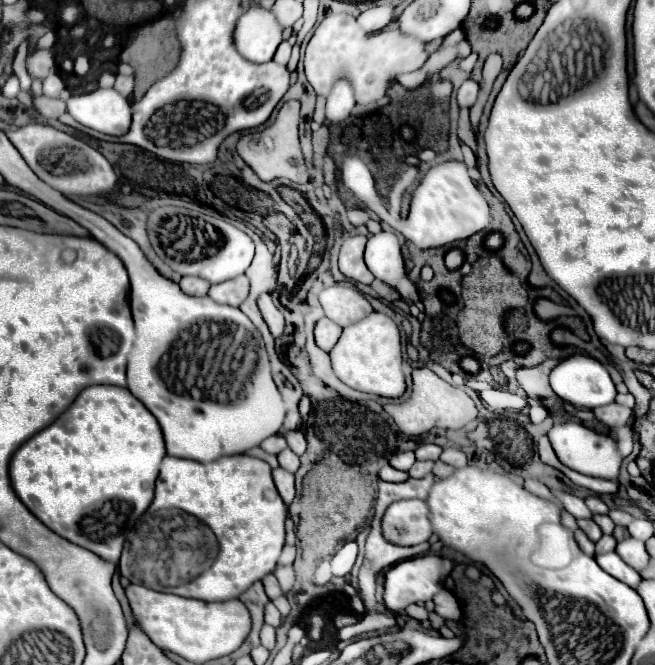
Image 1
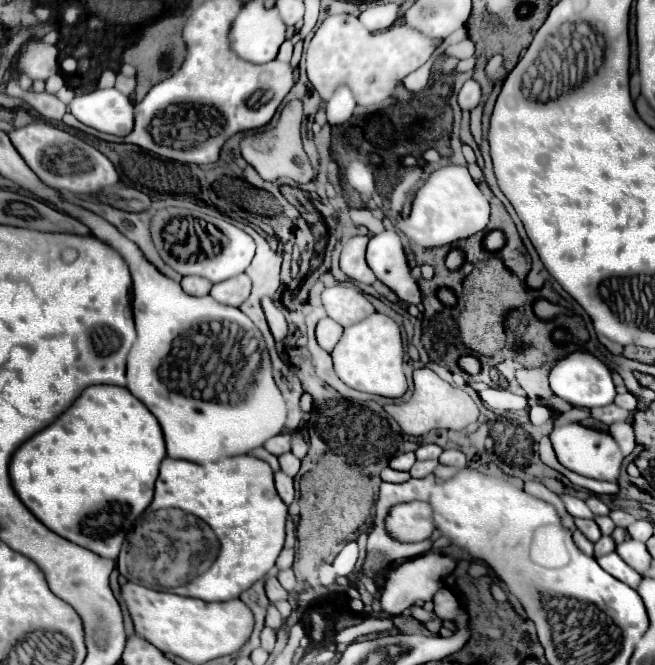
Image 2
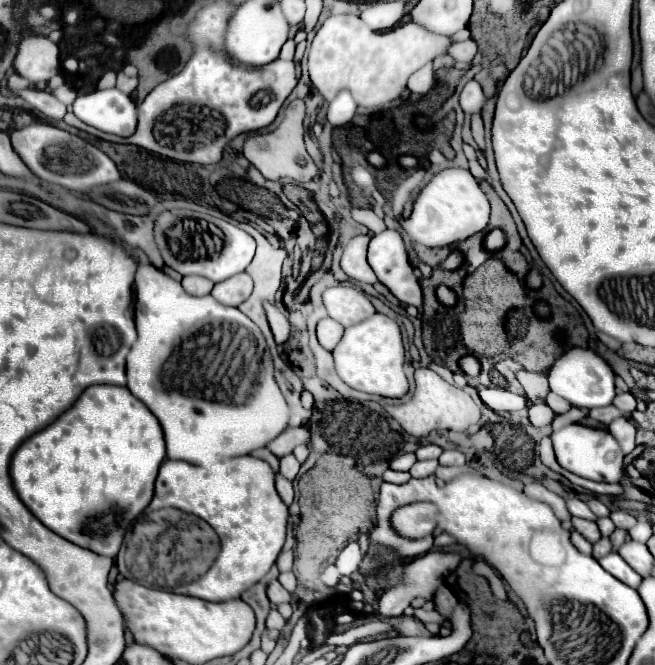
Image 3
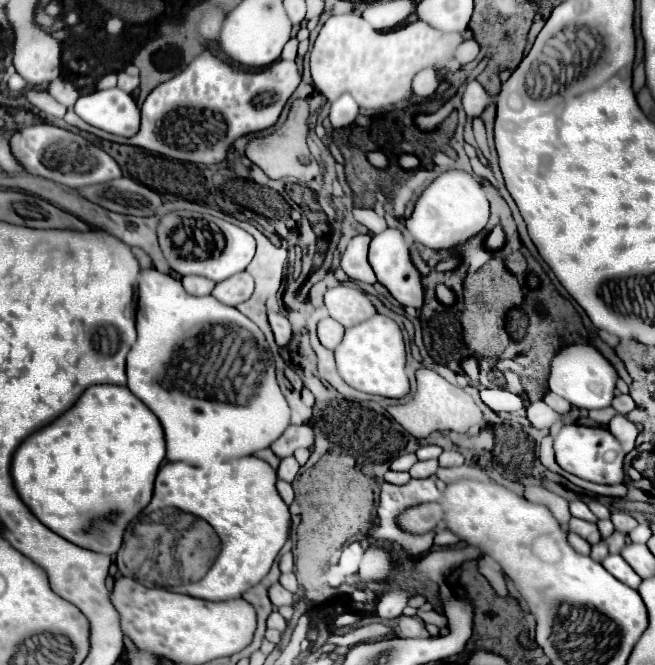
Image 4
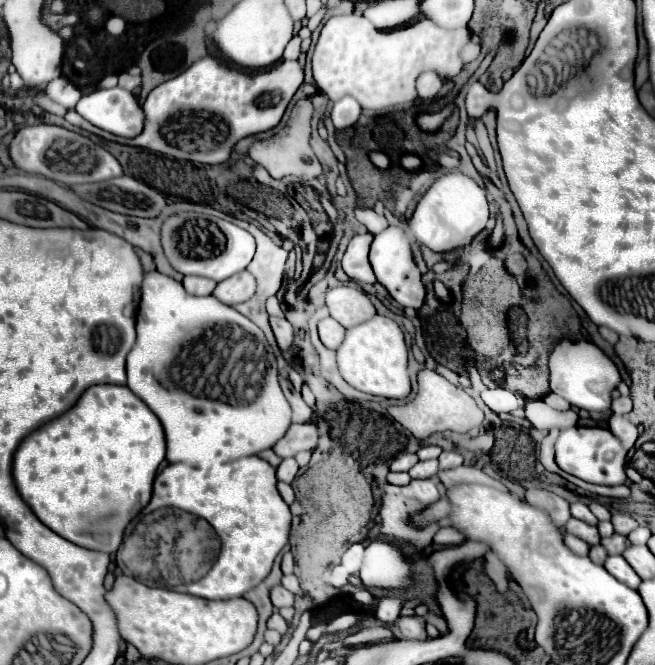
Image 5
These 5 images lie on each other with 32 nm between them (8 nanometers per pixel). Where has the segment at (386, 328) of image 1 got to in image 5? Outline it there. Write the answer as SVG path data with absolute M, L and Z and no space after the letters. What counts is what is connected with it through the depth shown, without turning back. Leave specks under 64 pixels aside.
M376 314L372 320L348 328L338 352L338 368L342 378L360 392L382 398L406 398L410 394L408 350L400 326L386 316Z

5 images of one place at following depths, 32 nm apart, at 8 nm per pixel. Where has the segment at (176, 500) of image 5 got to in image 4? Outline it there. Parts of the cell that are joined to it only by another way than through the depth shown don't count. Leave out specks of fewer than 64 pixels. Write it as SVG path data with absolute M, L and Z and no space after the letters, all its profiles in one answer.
M256 456L222 462L210 470L184 462L166 462L156 476L148 510L166 506L204 518L222 540L222 552L208 574L198 582L176 586L176 592L196 598L230 600L242 596L242 592L256 586L270 572L274 558L288 540L290 512L276 492L276 470Z

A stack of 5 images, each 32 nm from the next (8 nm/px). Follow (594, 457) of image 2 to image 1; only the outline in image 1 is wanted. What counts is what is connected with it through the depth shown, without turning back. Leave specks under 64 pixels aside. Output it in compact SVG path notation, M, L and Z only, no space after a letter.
M560 422L560 424L554 424L552 430L548 432L548 438L552 442L552 448L558 456L558 460L576 470L576 472L584 472L588 476L604 476L606 480L616 480L618 478L618 470L620 470L620 464L622 464L622 456L616 448L616 442L606 436L606 434L598 434L578 422Z

